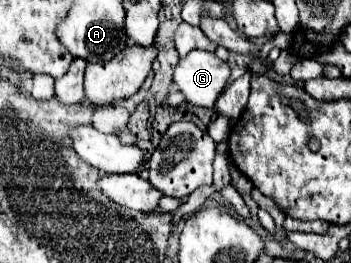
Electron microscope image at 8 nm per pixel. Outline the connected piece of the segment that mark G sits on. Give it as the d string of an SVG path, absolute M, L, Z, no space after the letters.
M191 51L187 57L179 59L173 73L173 83L185 95L185 101L211 111L227 79L227 63L209 51Z

